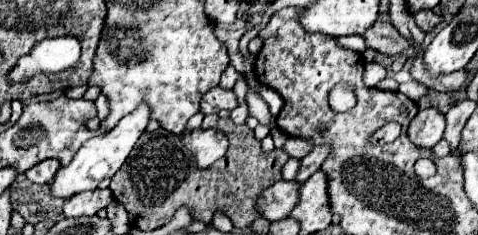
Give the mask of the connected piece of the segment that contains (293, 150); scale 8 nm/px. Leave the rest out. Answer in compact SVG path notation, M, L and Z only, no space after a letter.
M288 137L288 141L284 143L282 151L286 151L290 157L294 159L302 159L308 151L310 151L310 143L306 139L298 139L298 137Z

